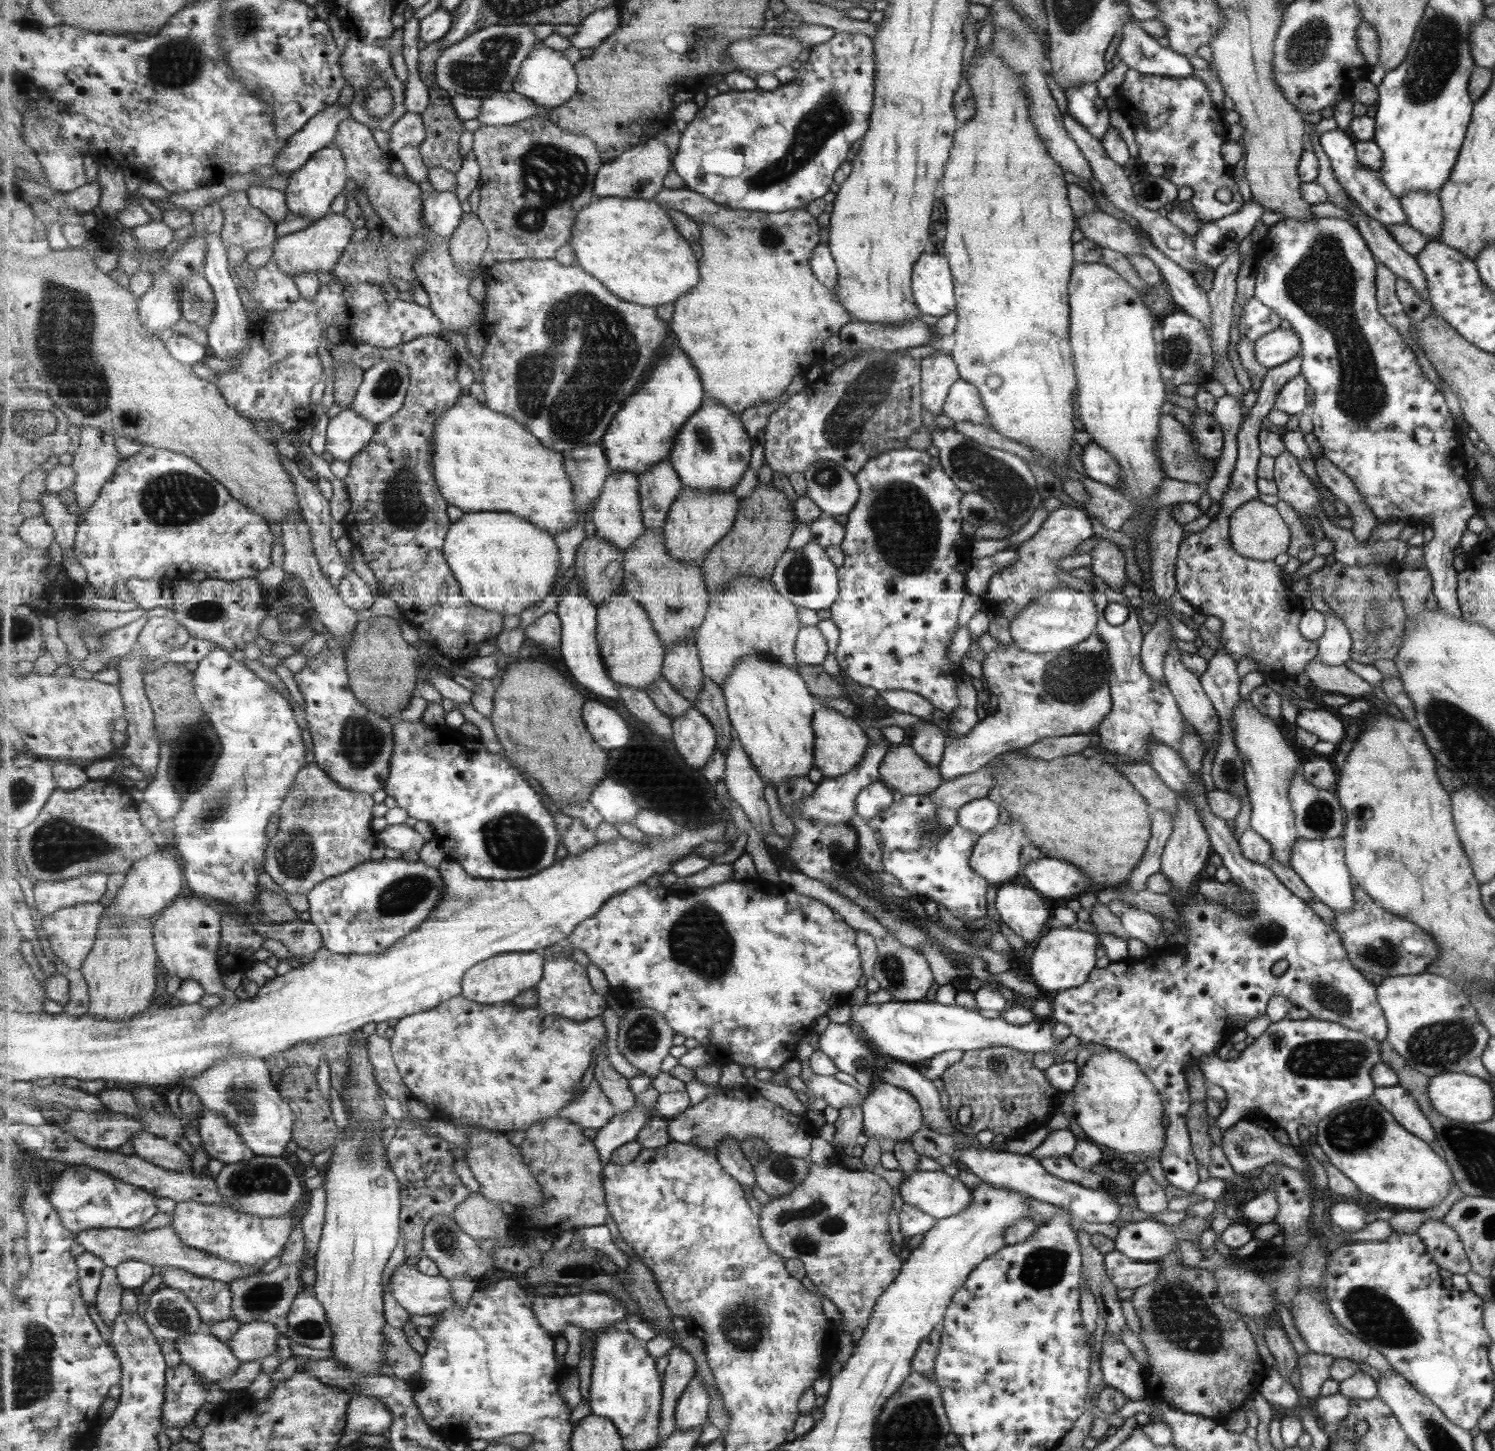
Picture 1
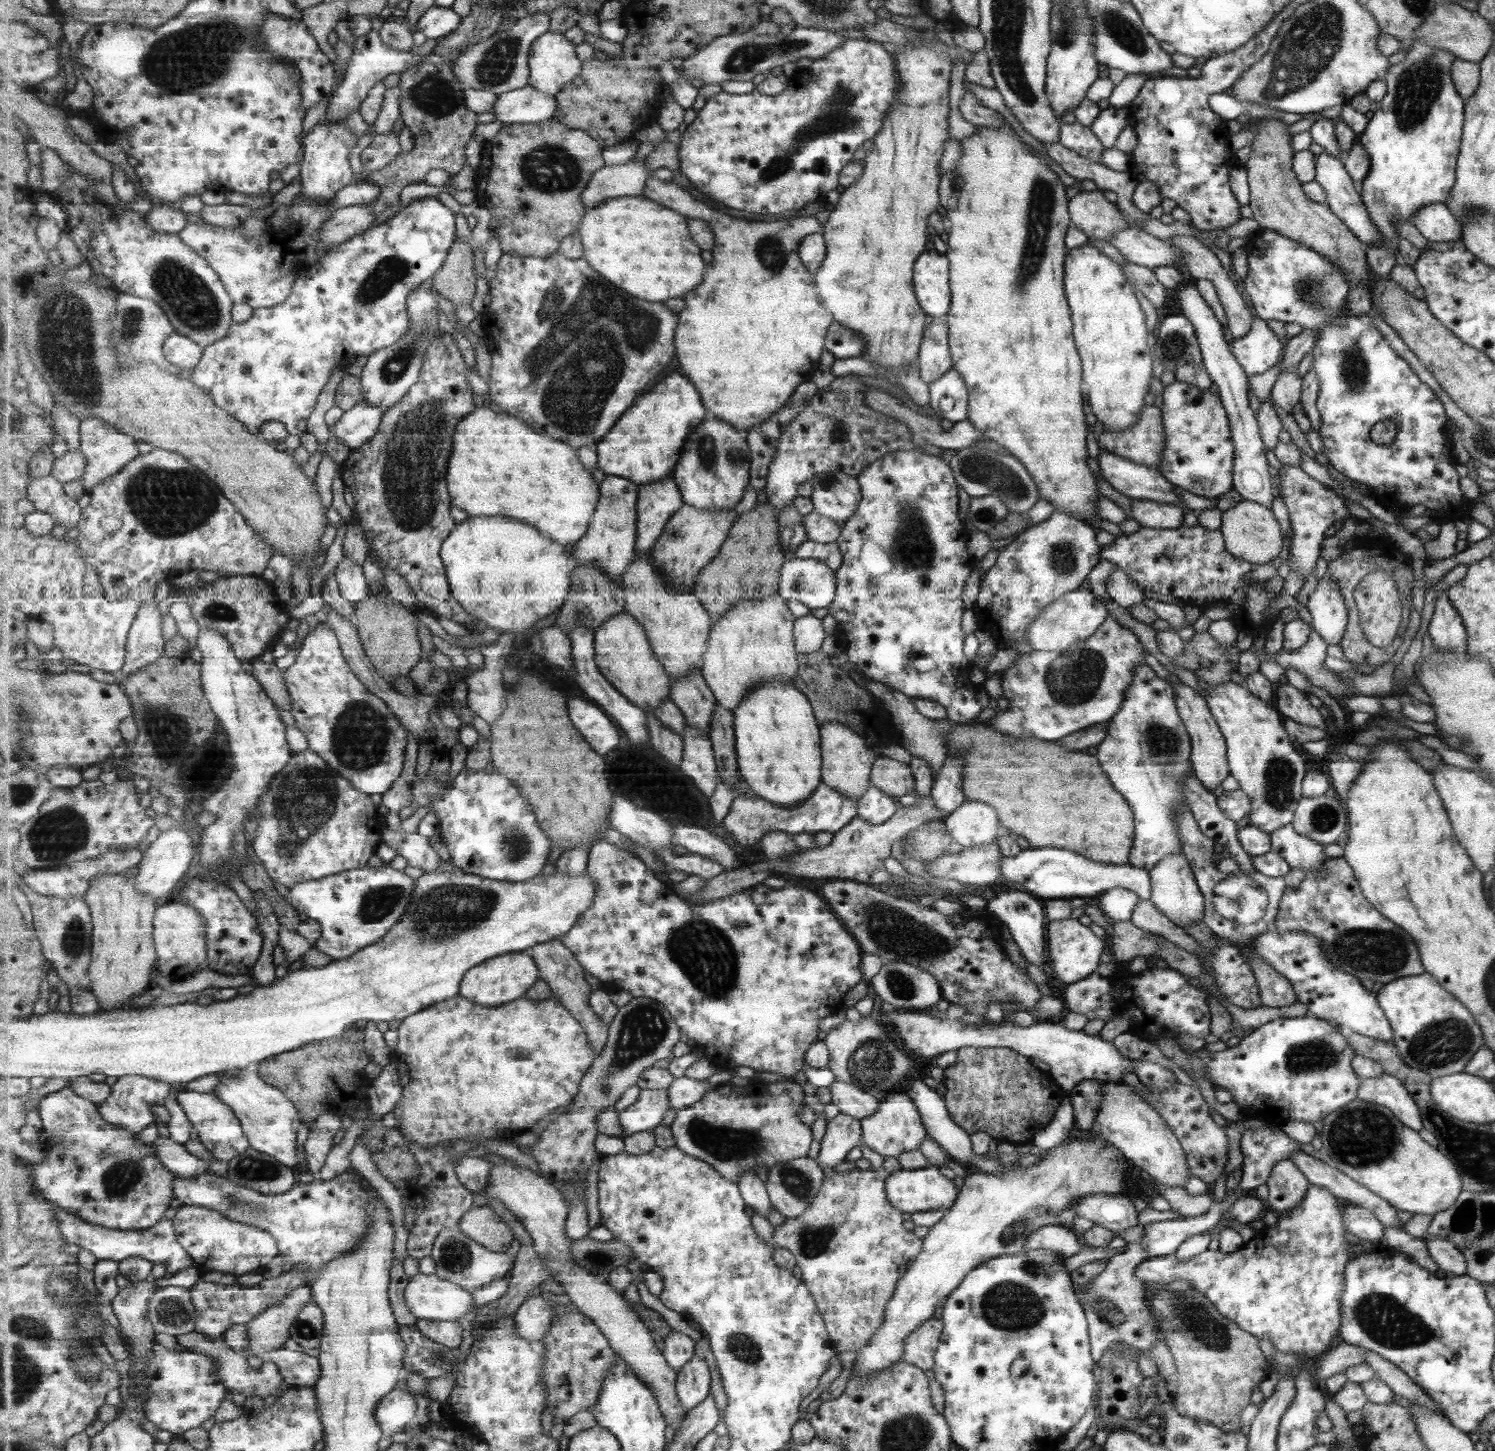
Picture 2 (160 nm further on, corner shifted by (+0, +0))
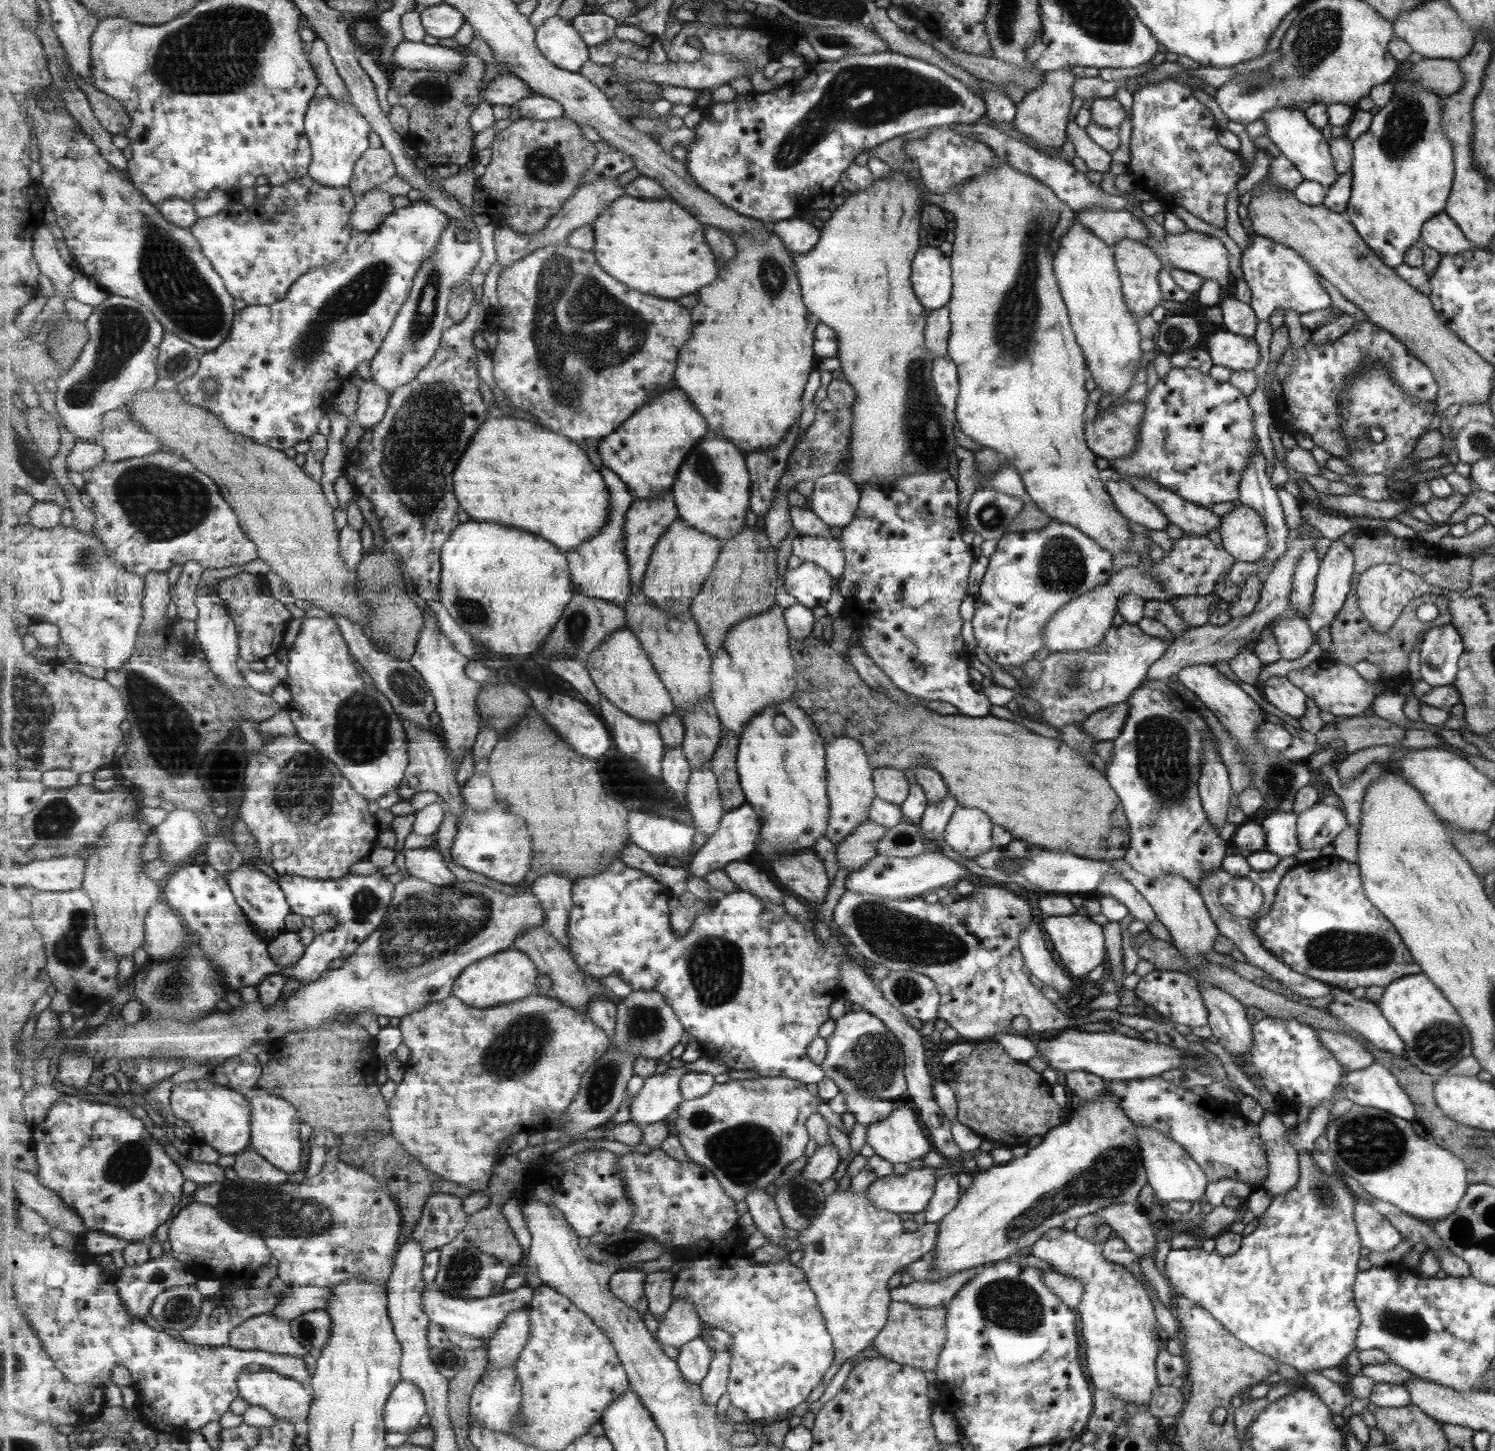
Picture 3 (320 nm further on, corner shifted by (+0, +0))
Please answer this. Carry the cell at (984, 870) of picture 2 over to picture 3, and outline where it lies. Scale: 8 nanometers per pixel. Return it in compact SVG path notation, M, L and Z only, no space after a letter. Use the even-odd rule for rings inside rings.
M937 850L927 851L914 857L897 858L875 855L860 869L850 872L844 881L844 890L871 894L885 900L915 899L931 888L951 888L965 876L967 869L963 865L945 857Z

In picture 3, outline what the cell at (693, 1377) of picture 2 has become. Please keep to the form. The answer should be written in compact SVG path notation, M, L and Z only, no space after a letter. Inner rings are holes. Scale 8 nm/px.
M697 1337L684 1344L679 1351L677 1361L681 1372L691 1383L701 1384L709 1372L715 1350L703 1338Z

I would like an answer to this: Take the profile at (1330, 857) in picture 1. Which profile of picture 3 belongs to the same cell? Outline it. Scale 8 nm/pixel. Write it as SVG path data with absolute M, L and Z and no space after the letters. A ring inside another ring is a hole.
M1273 811L1262 822L1266 833L1266 850L1278 857L1289 857L1300 850L1296 839L1296 815L1292 812Z

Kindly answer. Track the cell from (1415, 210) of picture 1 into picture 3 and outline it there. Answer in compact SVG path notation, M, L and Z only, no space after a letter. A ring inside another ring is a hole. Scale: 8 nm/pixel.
M1443 212L1426 221L1422 228L1420 242L1440 256L1455 255L1475 249L1462 230Z

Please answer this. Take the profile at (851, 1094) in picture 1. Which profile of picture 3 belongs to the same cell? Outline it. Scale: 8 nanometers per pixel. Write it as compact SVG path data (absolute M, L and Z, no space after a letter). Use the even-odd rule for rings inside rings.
M859 1094L845 1095L846 1111L854 1116L855 1122L866 1127L885 1120L894 1111L895 1101L881 1100Z

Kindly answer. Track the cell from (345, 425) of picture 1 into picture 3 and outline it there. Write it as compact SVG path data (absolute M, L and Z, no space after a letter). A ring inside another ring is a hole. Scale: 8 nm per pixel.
M373 380L361 384L355 422L365 430L376 427L384 419L390 407L391 395L391 392L386 391Z

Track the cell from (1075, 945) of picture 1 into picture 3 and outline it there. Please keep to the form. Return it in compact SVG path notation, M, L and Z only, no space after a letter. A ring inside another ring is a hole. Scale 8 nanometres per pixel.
M1070 914L1067 916L1043 917L1043 932L1051 940L1052 950L1063 968L1071 976L1082 979L1087 972L1091 972L1095 966L1099 966L1105 960L1103 930L1099 922L1091 922L1085 915Z

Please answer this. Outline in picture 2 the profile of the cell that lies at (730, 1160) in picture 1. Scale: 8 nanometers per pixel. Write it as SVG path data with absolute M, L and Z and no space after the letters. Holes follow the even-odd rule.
M745 1171L743 1175L739 1175L739 1178L741 1178L741 1181L738 1185L748 1207L757 1215L769 1218L774 1206L770 1200L766 1182L763 1182L757 1174L751 1171Z

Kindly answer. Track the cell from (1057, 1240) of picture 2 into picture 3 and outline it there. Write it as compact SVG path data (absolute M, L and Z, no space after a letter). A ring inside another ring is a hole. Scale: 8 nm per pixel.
M1062 1227L1052 1228L1041 1235L1032 1244L1031 1255L1051 1265L1052 1272L1071 1277L1083 1285L1075 1312L1078 1312L1079 1320L1082 1321L1083 1360L1086 1360L1087 1376L1095 1390L1106 1390L1115 1398L1129 1404L1148 1406L1153 1390L1158 1387L1155 1378L1155 1358L1160 1350L1152 1335L1155 1320L1153 1306L1151 1306L1143 1286L1127 1268L1108 1261L1103 1256L1101 1244L1088 1241Z

